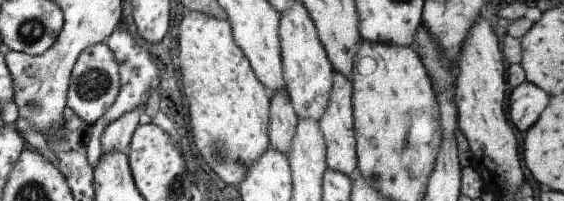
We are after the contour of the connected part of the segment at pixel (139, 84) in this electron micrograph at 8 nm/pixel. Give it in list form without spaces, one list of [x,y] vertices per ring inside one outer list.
[[[120,28],[110,37],[105,39],[108,47],[115,52],[116,59],[120,67],[120,79],[122,80],[122,89],[119,90],[119,97],[116,98],[115,105],[92,126],[92,133],[86,145],[86,157],[90,165],[95,168],[99,159],[103,155],[102,135],[104,127],[108,123],[115,122],[116,119],[122,118],[128,111],[136,111],[136,107],[145,107],[144,95],[148,95],[148,91],[153,91],[154,87],[160,83],[160,63],[156,63],[156,55],[152,51],[148,51],[148,47],[144,47],[144,43],[140,43],[140,39],[136,39],[136,35],[132,35],[132,31]]]

